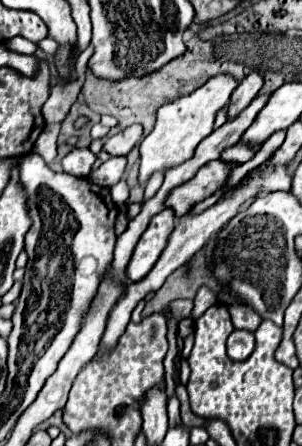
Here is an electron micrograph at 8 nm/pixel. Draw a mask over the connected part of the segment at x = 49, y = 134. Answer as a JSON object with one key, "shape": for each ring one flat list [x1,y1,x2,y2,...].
{"shape":[[51,124,43,130,43,134,35,142,35,152,41,154,41,158,51,164,57,158,57,134,59,134,59,124]]}

